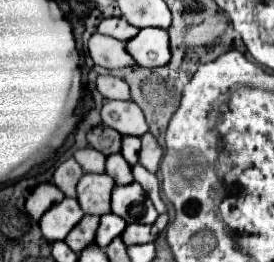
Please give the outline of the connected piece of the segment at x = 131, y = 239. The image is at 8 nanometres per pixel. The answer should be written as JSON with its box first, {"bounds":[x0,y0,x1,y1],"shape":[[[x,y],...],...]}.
{"bounds":[121,213,169,245],"shape":[[[163,213],[157,217],[153,225],[127,225],[125,231],[121,233],[121,239],[125,245],[139,245],[139,243],[151,243],[157,239],[157,235],[165,229],[169,217]]]}

